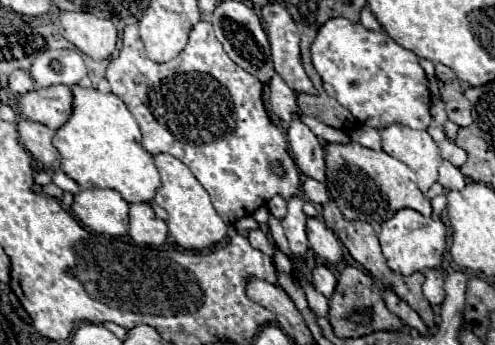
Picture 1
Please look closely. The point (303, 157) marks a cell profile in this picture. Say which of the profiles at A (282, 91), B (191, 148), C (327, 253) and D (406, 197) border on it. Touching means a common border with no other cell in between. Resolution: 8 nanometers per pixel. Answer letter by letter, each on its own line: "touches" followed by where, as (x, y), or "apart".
A: touches (291, 117)
B: touches (290, 153)
C: apart
D: touches (325, 163)

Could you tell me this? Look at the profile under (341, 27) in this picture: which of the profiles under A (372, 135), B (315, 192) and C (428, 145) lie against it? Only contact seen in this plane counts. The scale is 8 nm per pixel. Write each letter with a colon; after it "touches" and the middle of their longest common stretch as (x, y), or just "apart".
A: touches (370, 125)
B: apart
C: touches (403, 125)

